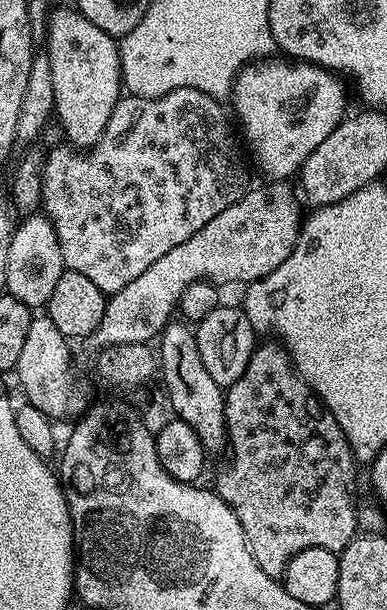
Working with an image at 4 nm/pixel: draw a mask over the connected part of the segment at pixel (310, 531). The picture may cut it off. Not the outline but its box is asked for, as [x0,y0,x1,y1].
[216,339,360,579]

